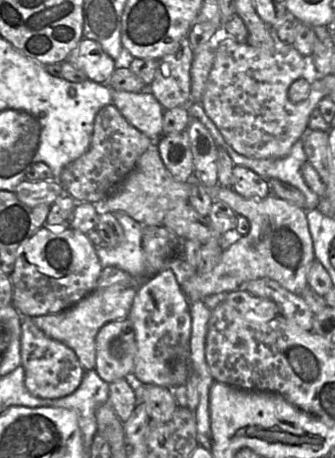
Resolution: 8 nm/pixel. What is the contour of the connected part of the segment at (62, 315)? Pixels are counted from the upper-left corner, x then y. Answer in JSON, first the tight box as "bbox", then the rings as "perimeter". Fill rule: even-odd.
{"bbox":[31,284,137,371],"perimeter":[[[113,284],[95,288],[72,307],[57,313],[31,317],[33,323],[48,337],[71,348],[85,371],[95,368],[96,335],[106,323],[128,317],[137,287]]]}

